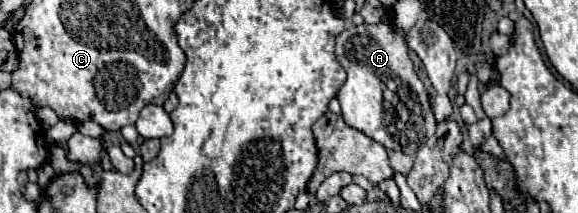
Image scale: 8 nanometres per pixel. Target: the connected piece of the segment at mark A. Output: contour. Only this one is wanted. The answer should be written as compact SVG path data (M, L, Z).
M376 23L376 25L358 25L348 27L336 37L336 59L342 63L342 67L348 73L346 83L338 91L338 101L342 107L344 121L368 135L370 139L382 143L386 149L392 151L404 151L406 155L412 155L428 141L428 137L436 131L436 119L430 109L428 93L414 73L414 67L408 59L408 49L404 43L404 37L388 23Z

